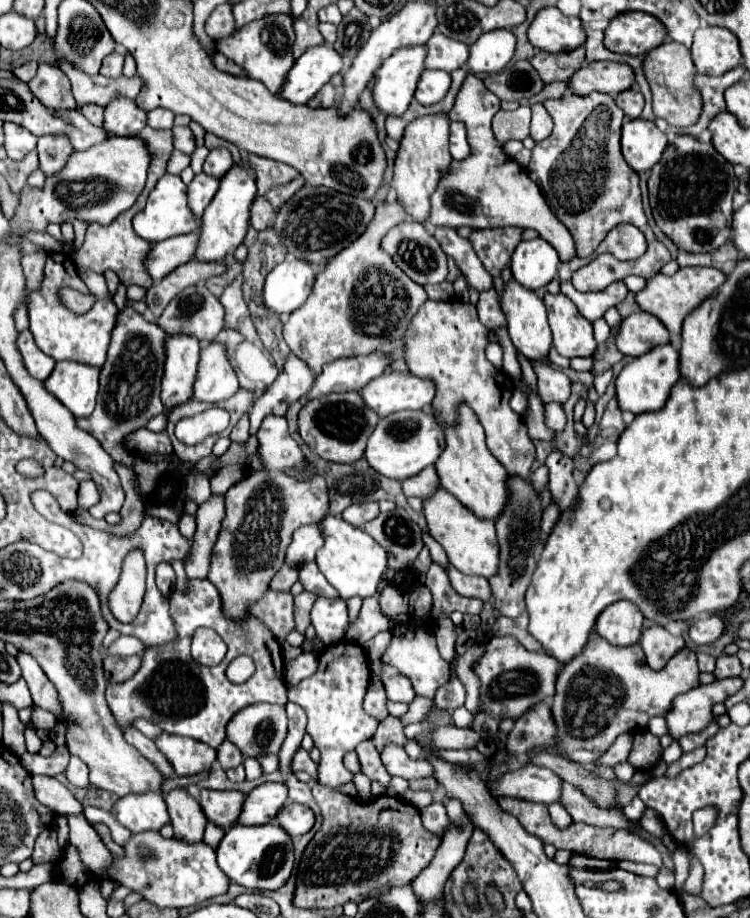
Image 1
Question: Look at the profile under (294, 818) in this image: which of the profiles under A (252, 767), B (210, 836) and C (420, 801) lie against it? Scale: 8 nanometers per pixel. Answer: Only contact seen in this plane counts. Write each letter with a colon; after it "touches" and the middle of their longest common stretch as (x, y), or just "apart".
A: apart
B: apart
C: apart

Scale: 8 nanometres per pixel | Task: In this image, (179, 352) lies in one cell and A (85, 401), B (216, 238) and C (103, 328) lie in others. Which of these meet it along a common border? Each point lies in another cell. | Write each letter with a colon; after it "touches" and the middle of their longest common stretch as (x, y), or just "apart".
A: apart
B: apart
C: apart

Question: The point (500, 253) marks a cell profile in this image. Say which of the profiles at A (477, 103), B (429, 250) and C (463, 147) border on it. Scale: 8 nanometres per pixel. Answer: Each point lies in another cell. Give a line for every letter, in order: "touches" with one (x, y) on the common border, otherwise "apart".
A: touches (500, 227)
B: apart
C: apart

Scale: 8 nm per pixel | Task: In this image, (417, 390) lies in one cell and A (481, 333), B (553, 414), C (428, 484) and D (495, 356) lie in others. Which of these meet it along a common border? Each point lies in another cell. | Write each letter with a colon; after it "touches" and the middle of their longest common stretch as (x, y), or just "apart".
A: touches (431, 379)
B: apart
C: apart
D: apart

